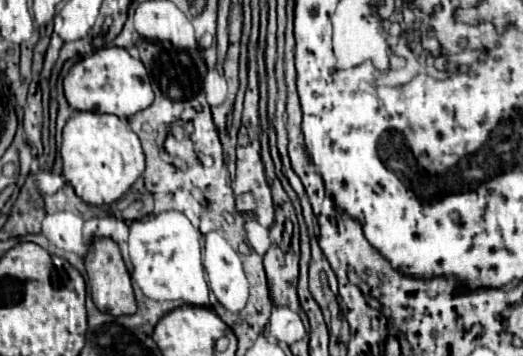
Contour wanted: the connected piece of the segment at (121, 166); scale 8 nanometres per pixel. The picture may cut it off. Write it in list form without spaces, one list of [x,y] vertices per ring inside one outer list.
[[[74,111],[62,131],[60,147],[64,177],[76,195],[90,205],[118,201],[144,171],[144,153],[138,135],[116,115]]]

